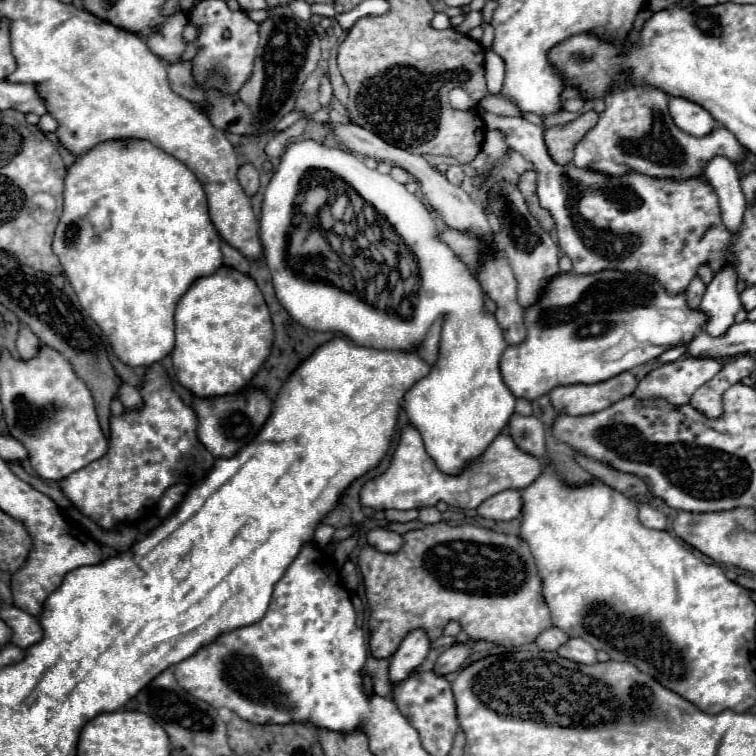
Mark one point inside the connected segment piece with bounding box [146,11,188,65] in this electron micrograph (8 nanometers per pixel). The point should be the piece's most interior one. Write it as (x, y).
(168, 44)

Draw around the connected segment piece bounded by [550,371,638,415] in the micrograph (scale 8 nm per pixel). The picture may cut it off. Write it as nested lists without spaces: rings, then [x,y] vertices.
[[[620,373],[594,385],[568,385],[550,391],[550,403],[558,413],[588,415],[610,407],[612,403],[634,393],[638,381],[632,373]]]

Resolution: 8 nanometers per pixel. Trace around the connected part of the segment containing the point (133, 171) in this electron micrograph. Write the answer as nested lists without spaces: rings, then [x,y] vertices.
[[[102,143],[98,147],[94,147],[92,151],[84,153],[82,157],[76,159],[76,163],[68,169],[66,173],[66,185],[64,185],[64,213],[60,217],[60,223],[56,227],[54,233],[54,253],[58,255],[64,275],[70,281],[72,289],[78,295],[80,305],[84,307],[84,311],[90,315],[90,319],[102,329],[102,333],[108,337],[112,351],[116,353],[116,357],[130,365],[130,367],[148,367],[152,363],[162,361],[164,357],[168,357],[174,349],[174,309],[176,303],[180,301],[180,297],[188,291],[188,287],[206,275],[212,275],[216,269],[222,267],[222,251],[220,251],[222,239],[218,235],[218,231],[214,229],[210,217],[208,217],[208,203],[206,203],[206,193],[200,185],[200,181],[196,179],[196,175],[184,167],[184,163],[172,159],[172,155],[164,153],[162,149],[154,147],[152,143]]]

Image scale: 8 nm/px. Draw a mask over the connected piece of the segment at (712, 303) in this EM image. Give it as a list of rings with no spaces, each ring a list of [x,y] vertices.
[[[726,263],[716,271],[708,283],[700,311],[708,315],[708,323],[702,327],[710,335],[722,335],[732,323],[734,315],[742,309],[738,293],[738,275],[734,263]]]

